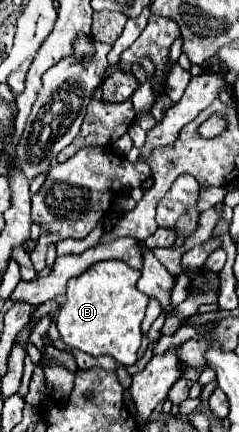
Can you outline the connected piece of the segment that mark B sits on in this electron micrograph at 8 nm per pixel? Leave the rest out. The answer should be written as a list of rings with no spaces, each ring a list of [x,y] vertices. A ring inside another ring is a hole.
[[[113,259],[113,261],[95,263],[91,269],[87,269],[79,277],[73,277],[67,283],[65,305],[55,315],[55,325],[59,329],[59,335],[61,335],[63,343],[67,347],[79,349],[79,351],[95,355],[95,357],[97,355],[111,355],[121,365],[133,365],[137,361],[137,351],[141,347],[141,339],[143,339],[141,323],[143,323],[145,309],[147,309],[147,303],[149,303],[149,297],[137,289],[139,275],[141,275],[139,269],[131,269],[127,263]]]

